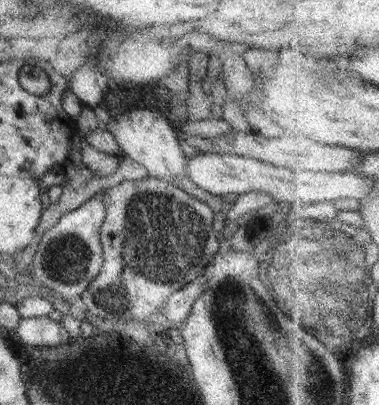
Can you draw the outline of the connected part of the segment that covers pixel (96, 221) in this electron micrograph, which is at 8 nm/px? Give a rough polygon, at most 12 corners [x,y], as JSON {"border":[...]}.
{"border":[[106,201],[68,211],[36,247],[32,277],[65,301],[101,271]]}

